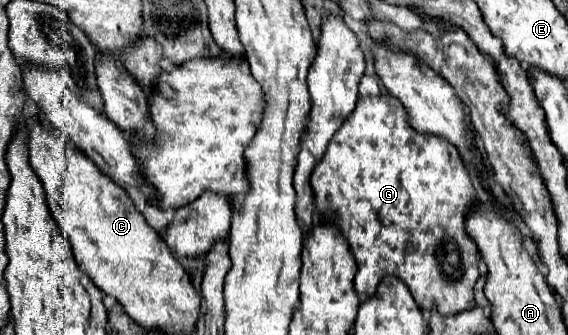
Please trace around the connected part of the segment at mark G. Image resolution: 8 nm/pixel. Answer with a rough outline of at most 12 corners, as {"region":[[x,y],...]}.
{"region":[[358,98],[312,172],[360,296],[470,308],[480,204],[446,140]]}

